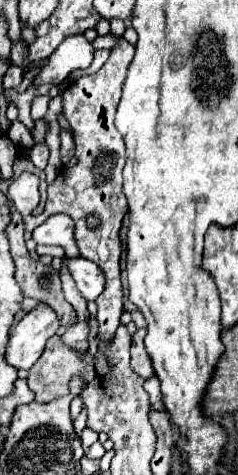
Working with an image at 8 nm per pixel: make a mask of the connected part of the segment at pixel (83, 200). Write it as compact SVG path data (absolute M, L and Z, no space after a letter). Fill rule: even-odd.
M110 34L114 40L116 40L116 46L110 50L110 58L106 60L106 64L96 72L96 74L92 74L92 76L82 76L80 80L76 80L76 82L72 82L68 88L66 88L66 92L64 92L64 116L66 116L66 120L68 120L68 124L70 124L70 128L72 128L72 132L74 132L74 142L76 142L76 164L72 166L72 168L68 168L68 170L62 170L58 176L56 176L56 180L48 186L48 200L46 200L46 208L44 208L44 212L42 214L38 214L38 216L24 216L24 230L26 232L32 232L36 226L40 226L48 216L52 216L52 214L58 214L58 212L64 212L64 214L68 214L68 216L72 216L74 218L74 222L76 222L76 230L74 230L74 238L76 238L76 244L78 244L78 248L80 248L80 256L84 256L84 258L88 258L88 260L92 260L92 262L96 262L98 266L100 266L100 270L104 272L104 276L106 276L106 288L104 288L104 292L96 298L96 306L98 306L98 314L96 314L96 318L98 318L98 324L100 324L100 336L102 336L102 340L110 340L112 336L114 336L114 332L116 332L116 328L118 328L118 324L120 324L120 314L122 314L122 282L120 282L120 254L122 254L122 240L120 240L120 226L122 226L122 220L124 220L124 216L126 216L126 212L128 212L128 204L126 204L126 196L124 196L124 192L122 192L122 168L124 168L124 158L126 158L126 146L122 144L122 136L118 136L118 130L116 130L116 126L114 126L114 114L116 114L116 106L118 106L118 102L120 102L120 92L122 92L122 82L124 82L124 78L126 78L126 68L128 68L128 64L130 64L130 58L134 56L134 46L124 38L124 36L114 36L114 34ZM90 214L94 214L98 220L100 220L100 224L98 226L88 226L88 222L86 222L86 218L90 216Z

